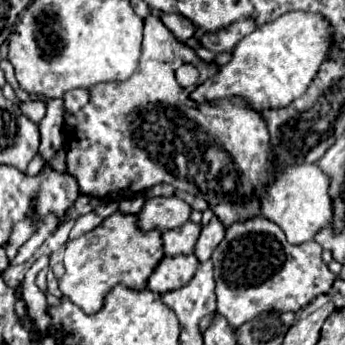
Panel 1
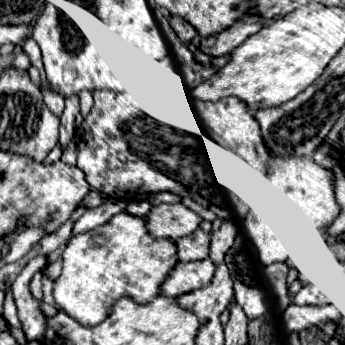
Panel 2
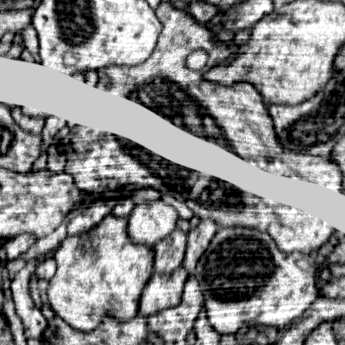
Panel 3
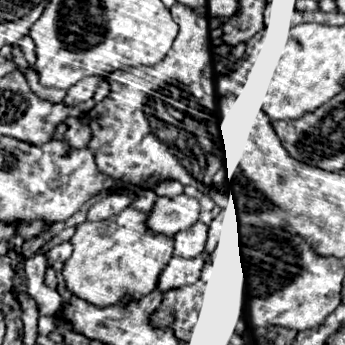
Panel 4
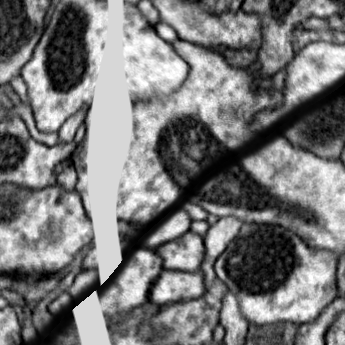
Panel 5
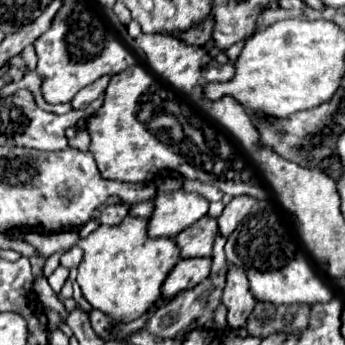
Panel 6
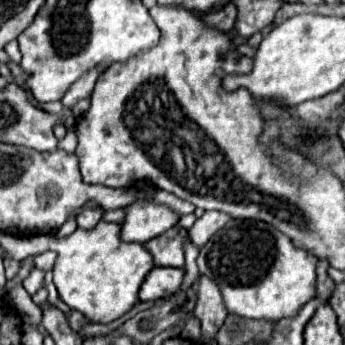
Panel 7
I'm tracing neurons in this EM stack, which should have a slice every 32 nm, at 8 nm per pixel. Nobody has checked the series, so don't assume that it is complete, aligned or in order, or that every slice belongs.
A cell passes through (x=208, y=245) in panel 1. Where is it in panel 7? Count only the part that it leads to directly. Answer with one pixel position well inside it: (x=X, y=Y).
(x=205, y=227)

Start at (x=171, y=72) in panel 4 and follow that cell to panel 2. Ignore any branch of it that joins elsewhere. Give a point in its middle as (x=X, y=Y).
(x=122, y=153)

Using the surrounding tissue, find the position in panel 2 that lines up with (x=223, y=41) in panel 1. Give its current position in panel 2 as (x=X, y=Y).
(x=216, y=47)

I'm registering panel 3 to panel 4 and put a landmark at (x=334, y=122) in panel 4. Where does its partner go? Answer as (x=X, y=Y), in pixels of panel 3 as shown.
(x=332, y=110)

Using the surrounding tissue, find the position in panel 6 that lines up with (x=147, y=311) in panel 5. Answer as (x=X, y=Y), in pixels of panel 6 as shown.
(x=159, y=303)

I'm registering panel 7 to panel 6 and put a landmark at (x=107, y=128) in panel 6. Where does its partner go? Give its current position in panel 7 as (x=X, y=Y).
(x=95, y=132)

